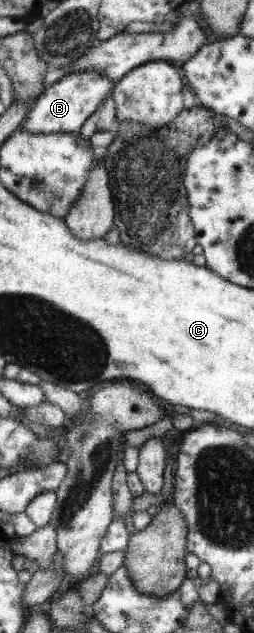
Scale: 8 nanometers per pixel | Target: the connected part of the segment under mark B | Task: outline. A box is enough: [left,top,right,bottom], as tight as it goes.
[21,70,113,134]

